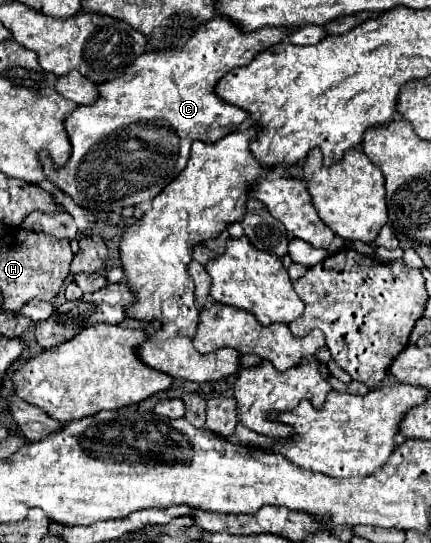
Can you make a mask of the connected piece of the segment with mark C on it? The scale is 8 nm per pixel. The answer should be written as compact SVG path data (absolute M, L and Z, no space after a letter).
M219 16L201 26L181 50L141 54L123 76L99 84L99 102L79 106L65 118L73 154L63 168L55 168L43 154L47 178L93 212L151 202L187 166L195 140L215 142L249 118L243 108L223 102L215 86L233 68L279 44L287 32L285 26L243 32L239 24Z

